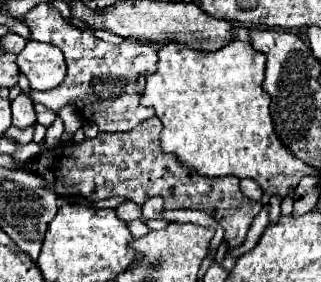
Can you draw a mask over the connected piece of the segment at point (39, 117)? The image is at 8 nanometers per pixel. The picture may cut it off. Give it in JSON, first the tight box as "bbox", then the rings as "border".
{"bbox":[34,104,56,126],"border":[[[36,104],[34,108],[36,108],[36,122],[40,122],[44,126],[50,126],[54,122],[56,114],[52,110],[48,110],[46,106],[40,106],[40,104]]]}

